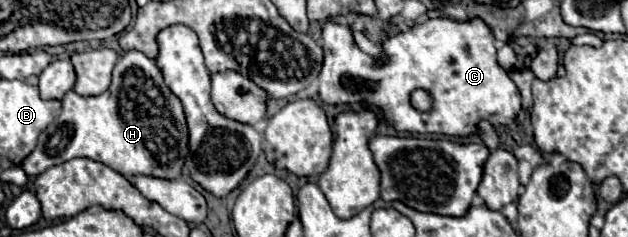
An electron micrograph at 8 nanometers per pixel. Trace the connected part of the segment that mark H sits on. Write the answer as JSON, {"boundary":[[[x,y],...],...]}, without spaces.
{"boundary":[[[127,51],[113,69],[111,87],[97,97],[81,97],[69,91],[63,97],[61,115],[39,135],[35,151],[23,161],[29,177],[41,175],[53,165],[75,157],[101,161],[125,177],[149,175],[179,179],[189,155],[189,129],[183,105],[165,85],[161,69],[141,51]]]}

